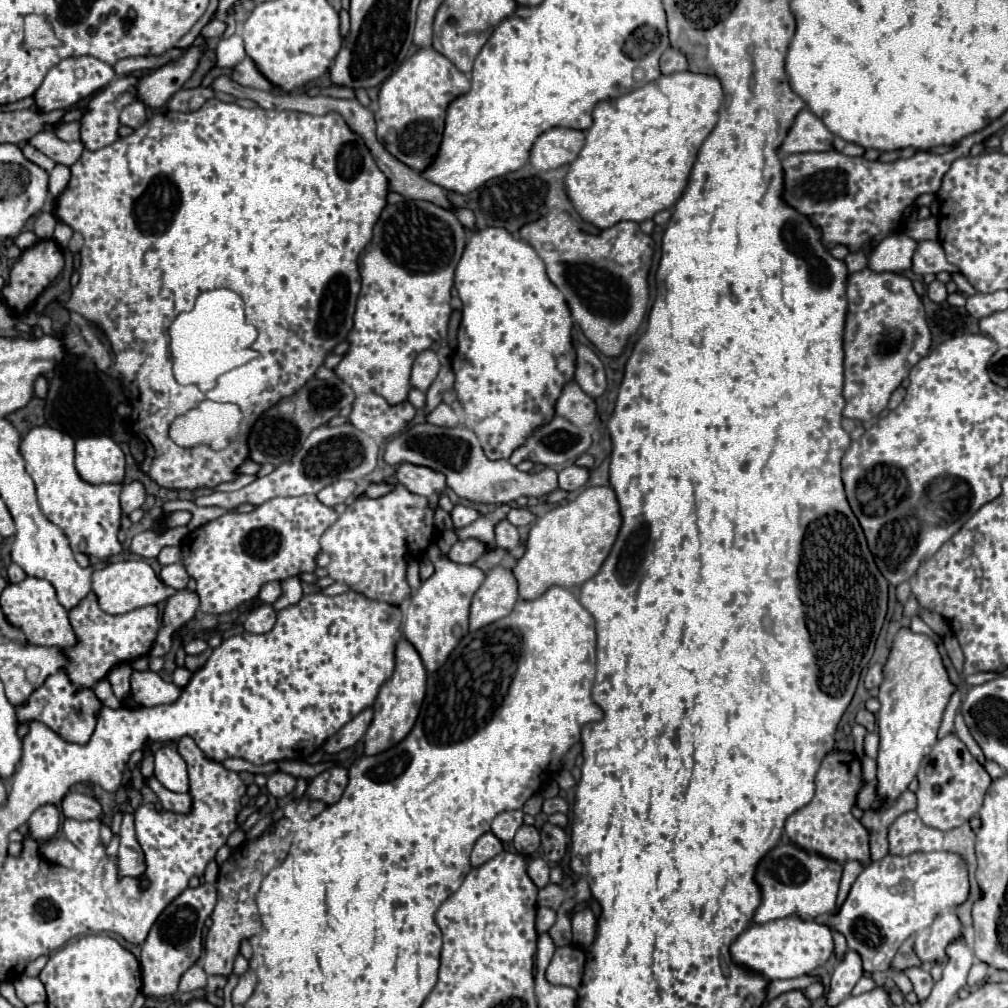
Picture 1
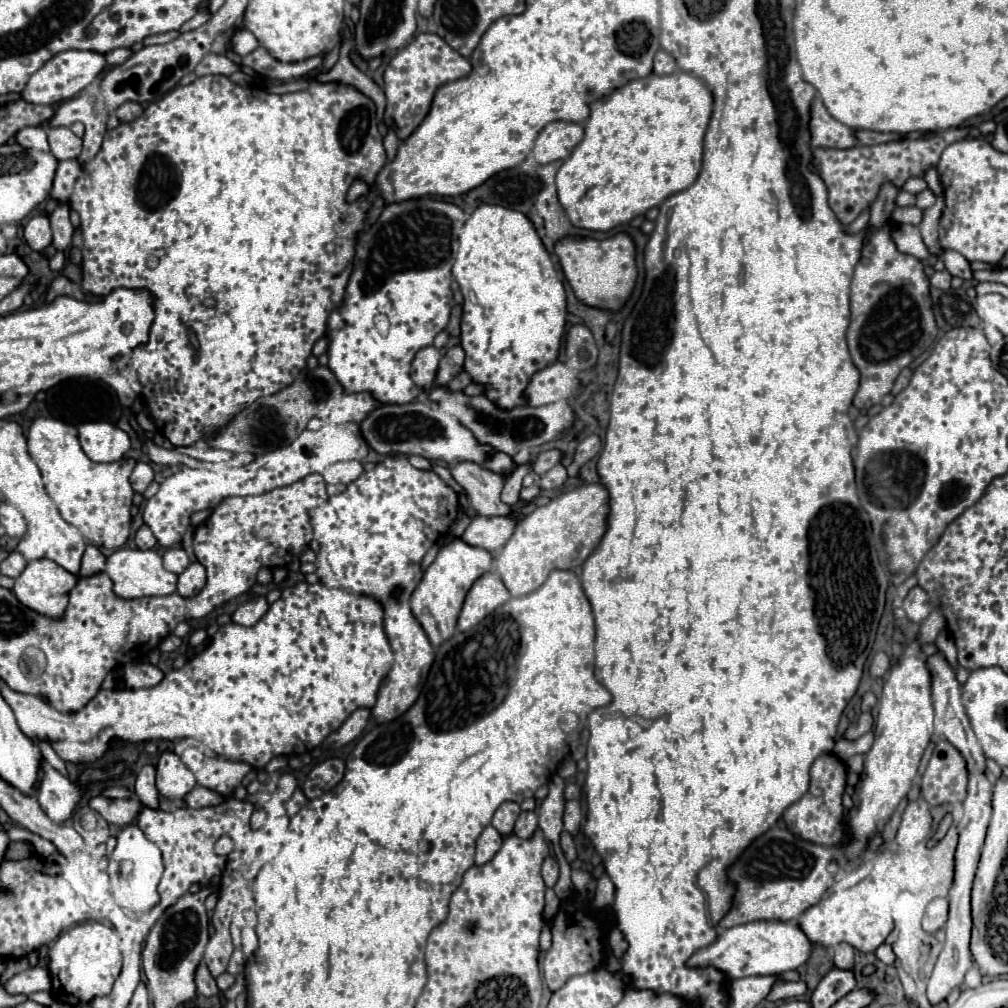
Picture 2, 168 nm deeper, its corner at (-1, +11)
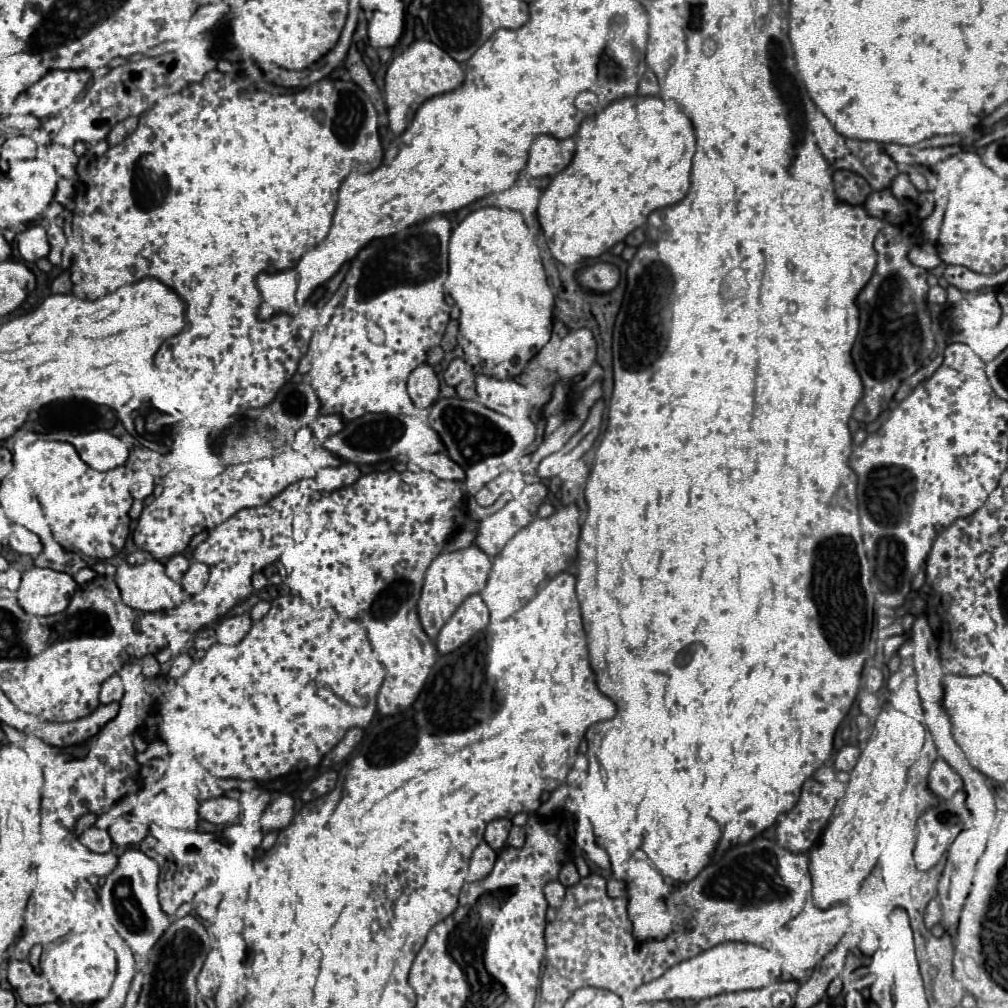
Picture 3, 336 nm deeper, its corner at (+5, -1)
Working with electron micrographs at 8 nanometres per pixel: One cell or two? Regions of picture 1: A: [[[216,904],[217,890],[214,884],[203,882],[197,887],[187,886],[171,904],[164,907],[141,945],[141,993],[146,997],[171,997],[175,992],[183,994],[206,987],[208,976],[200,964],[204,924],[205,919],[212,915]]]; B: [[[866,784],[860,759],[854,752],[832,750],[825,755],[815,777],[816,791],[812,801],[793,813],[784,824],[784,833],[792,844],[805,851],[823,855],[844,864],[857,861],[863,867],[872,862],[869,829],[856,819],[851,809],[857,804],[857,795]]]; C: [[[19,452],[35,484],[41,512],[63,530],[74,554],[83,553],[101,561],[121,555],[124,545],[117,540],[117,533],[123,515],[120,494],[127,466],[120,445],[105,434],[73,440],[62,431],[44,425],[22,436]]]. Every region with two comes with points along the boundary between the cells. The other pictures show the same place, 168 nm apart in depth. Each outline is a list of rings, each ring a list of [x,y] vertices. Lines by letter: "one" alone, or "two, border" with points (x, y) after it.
A: two, border (199, 962), (192, 963), (179, 977), (177, 983), (178, 991)
B: one
C: two, border (74, 440), (73, 464), (76, 472), (85, 481), (91, 484), (106, 482), (121, 484)

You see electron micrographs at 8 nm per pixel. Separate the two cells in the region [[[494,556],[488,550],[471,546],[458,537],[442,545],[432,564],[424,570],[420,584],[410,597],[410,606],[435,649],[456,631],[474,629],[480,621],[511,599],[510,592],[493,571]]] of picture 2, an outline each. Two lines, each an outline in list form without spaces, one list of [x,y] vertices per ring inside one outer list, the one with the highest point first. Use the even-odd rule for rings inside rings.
[[[458,537],[453,542],[442,545],[432,564],[424,570],[420,584],[410,597],[410,606],[414,617],[424,628],[435,649],[438,649],[440,644],[443,644],[457,631],[458,615],[466,594],[478,578],[493,572],[494,556],[495,554],[488,550],[471,546]]]
[[[493,571],[486,573],[474,582],[458,615],[457,631],[466,632],[474,629],[499,606],[511,599],[499,576]]]

